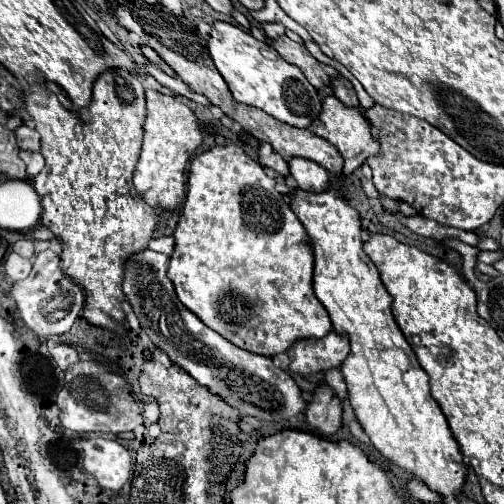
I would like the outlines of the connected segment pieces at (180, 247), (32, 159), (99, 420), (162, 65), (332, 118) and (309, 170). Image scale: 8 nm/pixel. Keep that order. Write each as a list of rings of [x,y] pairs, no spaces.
[[[219,145],[219,147],[213,147],[205,153],[201,153],[199,157],[195,157],[191,161],[189,179],[187,179],[187,199],[185,199],[185,205],[181,209],[179,227],[173,233],[173,237],[175,237],[175,251],[171,255],[167,275],[175,285],[175,293],[177,293],[179,301],[191,313],[195,313],[207,327],[217,331],[221,337],[225,337],[227,341],[231,341],[239,349],[245,349],[245,351],[251,351],[251,353],[257,353],[257,355],[265,355],[265,357],[273,357],[273,355],[285,353],[295,341],[321,339],[327,333],[331,333],[333,323],[329,319],[329,313],[325,311],[325,307],[319,303],[319,299],[313,293],[313,253],[311,253],[311,247],[307,243],[305,227],[301,225],[297,215],[289,209],[287,199],[275,189],[275,181],[265,173],[263,165],[257,163],[255,159],[251,159],[241,147],[237,147],[237,145]]]
[[[19,151],[19,157],[25,161],[27,165],[27,175],[35,177],[43,167],[45,167],[45,159],[41,153],[33,153],[33,151]]]
[[[79,361],[65,371],[63,389],[57,395],[57,405],[61,409],[61,425],[77,435],[83,433],[127,433],[135,431],[143,423],[139,405],[131,397],[129,385],[117,373],[109,373],[103,365],[95,361]]]
[[[141,47],[141,51],[143,51],[143,55],[145,55],[153,65],[157,65],[159,69],[163,69],[167,75],[175,75],[175,71],[173,71],[173,69],[171,69],[171,67],[169,67],[169,65],[151,49],[151,47]]]
[[[329,95],[329,97],[325,97],[325,101],[323,101],[323,109],[321,109],[321,115],[315,119],[315,123],[311,125],[311,131],[315,133],[315,135],[319,135],[319,137],[325,137],[327,141],[331,141],[337,149],[339,149],[339,153],[341,153],[341,157],[343,157],[343,161],[345,161],[345,165],[343,165],[343,175],[347,177],[347,175],[351,175],[355,169],[359,169],[369,157],[373,157],[373,155],[377,155],[377,141],[371,137],[371,129],[369,129],[369,125],[367,125],[367,119],[363,117],[363,113],[357,109],[357,107],[345,107],[337,97],[333,97],[333,95]]]
[[[293,157],[289,161],[289,171],[295,177],[299,189],[317,193],[317,191],[325,191],[329,187],[329,171],[311,159]]]

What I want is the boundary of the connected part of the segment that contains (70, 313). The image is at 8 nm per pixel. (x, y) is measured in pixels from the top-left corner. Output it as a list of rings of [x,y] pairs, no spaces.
[[[49,249],[35,257],[31,275],[27,279],[15,283],[9,293],[15,299],[25,325],[31,331],[35,331],[37,335],[47,337],[47,339],[67,333],[73,327],[75,319],[79,317],[79,313],[83,309],[83,301],[85,301],[83,289],[75,281],[65,277],[65,273],[61,271],[61,265],[59,265],[59,257]]]

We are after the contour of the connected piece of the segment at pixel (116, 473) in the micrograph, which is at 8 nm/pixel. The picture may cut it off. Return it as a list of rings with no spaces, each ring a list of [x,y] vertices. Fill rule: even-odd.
[[[93,437],[83,441],[83,465],[101,487],[119,491],[131,479],[131,455],[117,441]]]

